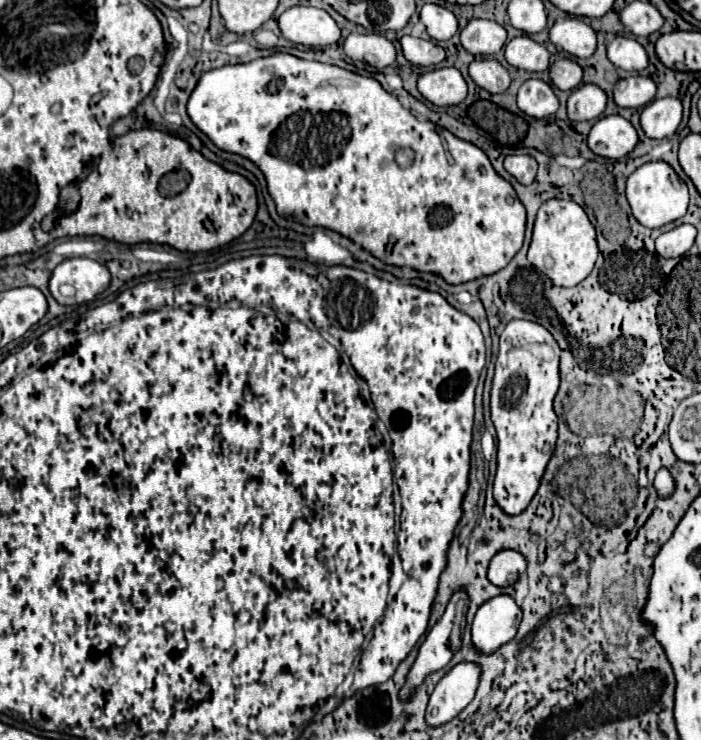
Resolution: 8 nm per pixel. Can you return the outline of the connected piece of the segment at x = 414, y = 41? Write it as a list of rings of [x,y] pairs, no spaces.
[[[403,36],[401,48],[403,48],[403,56],[415,66],[435,66],[445,60],[445,50],[433,40]]]

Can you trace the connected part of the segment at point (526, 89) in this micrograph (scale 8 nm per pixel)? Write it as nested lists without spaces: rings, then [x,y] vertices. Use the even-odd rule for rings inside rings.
[[[527,80],[517,92],[517,106],[521,112],[533,118],[547,118],[557,112],[559,100],[551,86],[543,80]]]

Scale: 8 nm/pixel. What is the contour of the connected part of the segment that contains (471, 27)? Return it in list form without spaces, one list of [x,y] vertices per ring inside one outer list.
[[[471,20],[461,30],[461,46],[475,56],[493,56],[497,54],[505,40],[507,32],[501,24],[491,20]]]

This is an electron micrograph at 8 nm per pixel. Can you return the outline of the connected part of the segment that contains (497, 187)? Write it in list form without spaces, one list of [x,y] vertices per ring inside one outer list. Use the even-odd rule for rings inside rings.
[[[277,52],[265,58],[257,58],[251,60],[247,64],[235,64],[235,66],[221,66],[221,68],[213,68],[205,74],[201,74],[201,78],[197,80],[189,100],[187,100],[187,114],[191,118],[191,122],[209,136],[209,140],[225,150],[225,152],[233,152],[239,154],[247,160],[251,160],[265,176],[267,180],[267,190],[277,206],[277,214],[283,218],[293,218],[305,226],[321,226],[321,228],[329,228],[333,232],[339,232],[341,236],[349,238],[351,242],[359,244],[363,250],[371,252],[375,258],[379,258],[383,264],[393,264],[399,268],[413,268],[419,272],[429,272],[429,274],[437,274],[441,276],[447,284],[463,284],[481,276],[489,276],[499,272],[501,268],[505,268],[511,258],[521,250],[523,246],[523,236],[525,236],[525,208],[519,202],[513,186],[503,180],[491,166],[489,158],[485,156],[483,150],[479,150],[477,146],[473,146],[471,142],[459,140],[455,138],[451,132],[447,132],[445,128],[439,128],[431,122],[419,122],[409,110],[405,110],[399,100],[385,92],[383,86],[375,80],[375,78],[365,78],[359,74],[353,74],[349,70],[343,70],[339,66],[331,66],[331,64],[323,64],[323,62],[311,62],[311,60],[303,60],[297,58],[293,54],[285,54],[285,52]],[[273,78],[277,78],[277,84],[269,84]],[[397,148],[413,148],[417,152],[417,158],[413,162],[413,166],[409,168],[399,168],[395,162],[395,150]]]

